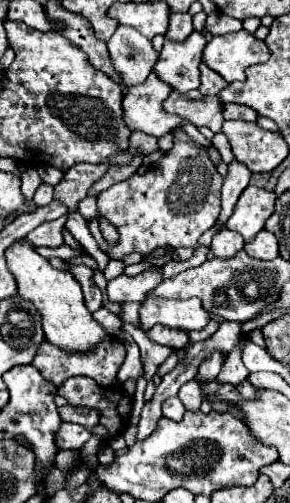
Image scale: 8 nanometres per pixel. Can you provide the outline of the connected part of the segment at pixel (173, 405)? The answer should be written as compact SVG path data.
M172 396L172 398L168 398L164 404L162 404L162 414L166 416L166 418L170 418L170 420L180 420L182 418L182 414L184 414L184 404L180 402L180 398L178 396Z

